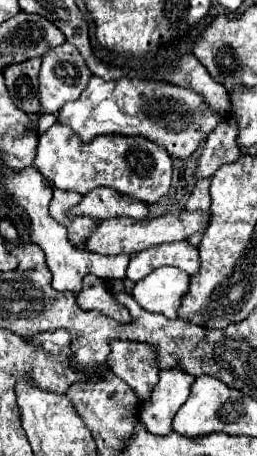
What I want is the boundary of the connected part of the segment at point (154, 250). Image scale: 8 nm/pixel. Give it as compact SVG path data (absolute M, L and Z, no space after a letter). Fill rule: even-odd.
M179 241L179 243L155 245L151 249L133 253L125 277L137 283L153 269L159 269L165 265L177 267L189 275L195 275L199 271L199 249L187 241Z

